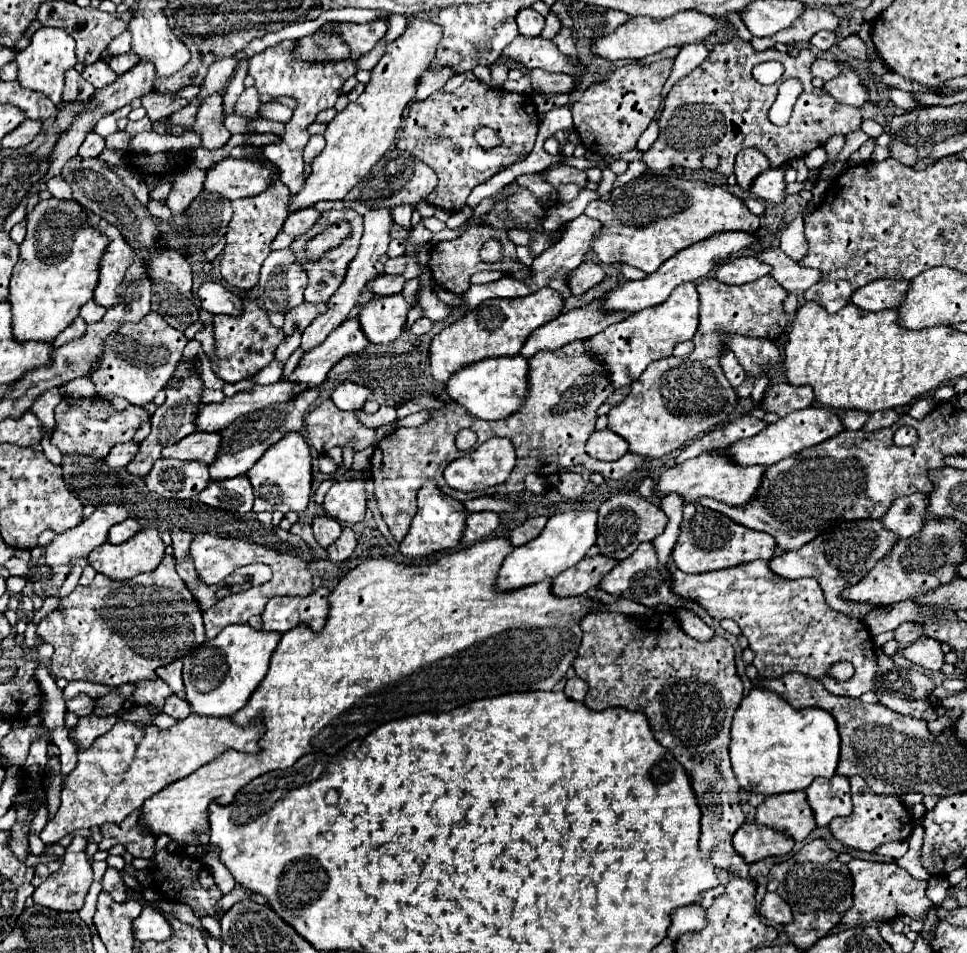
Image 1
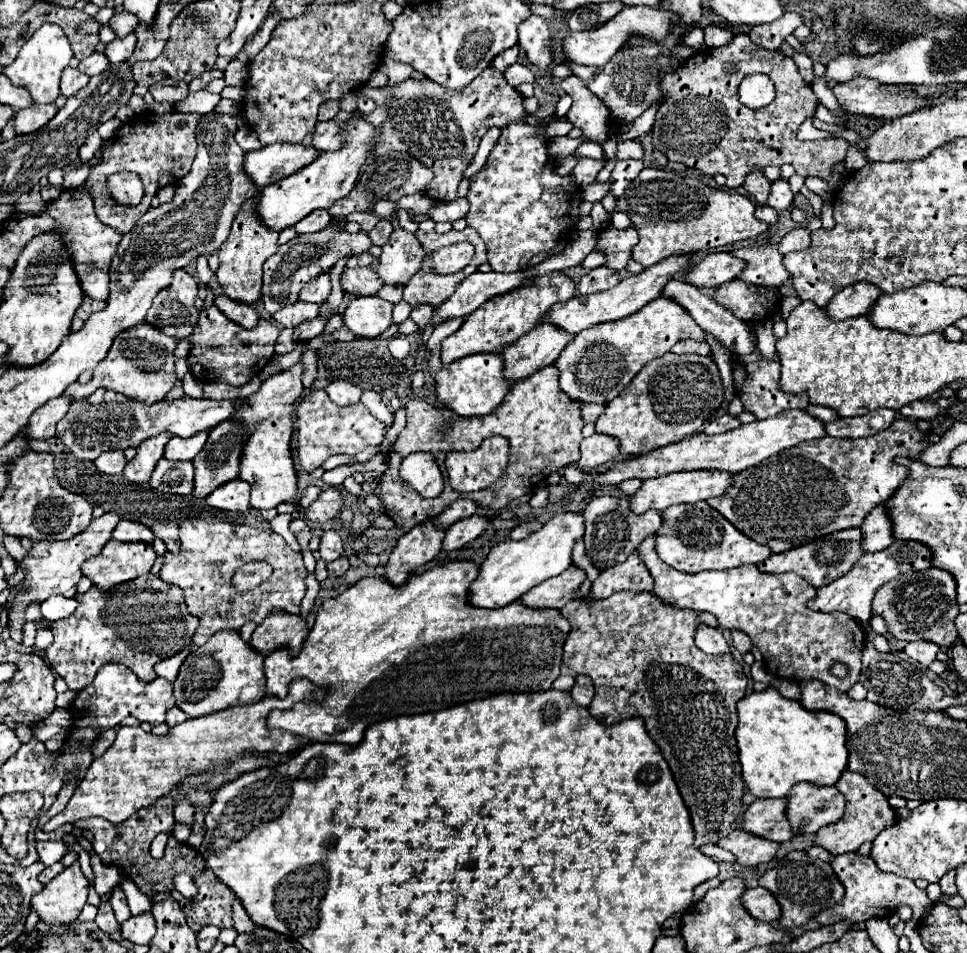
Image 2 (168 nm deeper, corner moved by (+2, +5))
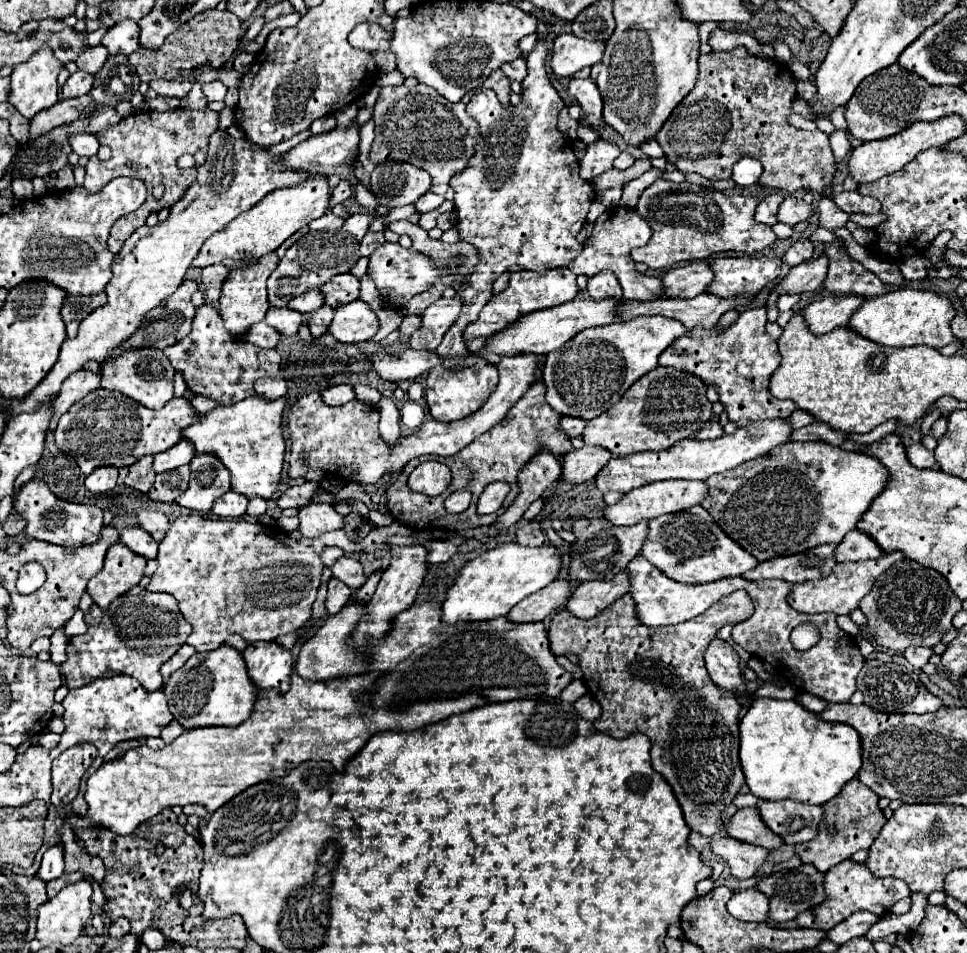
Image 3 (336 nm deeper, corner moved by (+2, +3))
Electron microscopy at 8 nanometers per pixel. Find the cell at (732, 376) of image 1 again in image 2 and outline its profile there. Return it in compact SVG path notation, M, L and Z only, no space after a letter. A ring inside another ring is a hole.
M662 295L630 317L580 331L574 341L564 347L560 359L556 359L556 367L560 369L560 387L570 395L570 399L580 403L608 403L646 363L668 353L676 341L704 341L704 337L706 333L696 325L688 311L674 299Z

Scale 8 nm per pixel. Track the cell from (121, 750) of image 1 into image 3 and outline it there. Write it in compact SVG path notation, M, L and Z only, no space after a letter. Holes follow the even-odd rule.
M292 671L292 677L290 677L290 691L288 693L278 693L278 691L258 691L256 695L256 709L252 709L252 717L248 717L242 725L238 725L236 729L228 729L228 727L210 727L210 729L190 729L190 731L184 731L172 745L166 745L164 749L160 751L154 751L146 745L142 747L136 747L136 749L130 749L126 751L126 755L118 761L110 761L110 763L104 763L96 773L92 773L88 777L88 791L86 791L86 801L88 801L88 817L102 823L104 827L108 827L112 833L116 835L130 835L140 823L148 821L150 817L158 815L162 809L168 809L168 807L174 807L174 805L190 805L190 803L196 803L196 805L204 805L208 813L214 813L216 809L220 809L224 803L228 803L234 795L242 793L244 789L260 783L260 781L272 781L272 779L278 779L278 777L284 777L288 775L288 771L304 761L328 761L334 765L336 771L342 771L344 765L368 743L368 739L378 733L378 731L414 731L414 729L420 729L424 725L432 725L432 723L438 723L438 721L444 721L452 715L460 715L460 713L466 713L468 709L476 709L476 707L482 707L482 705L488 705L488 701L478 695L478 693L468 693L468 695L460 695L460 697L452 697L452 699L430 699L430 701L412 701L408 705L392 705L390 709L372 709L366 701L362 701L362 695L364 693L370 693L370 689L376 685L376 679L380 677L380 673L376 671L368 671L368 673L360 673L360 675L348 675L348 677L336 677L336 679L326 679L326 681L310 681L310 679L302 679L298 673Z

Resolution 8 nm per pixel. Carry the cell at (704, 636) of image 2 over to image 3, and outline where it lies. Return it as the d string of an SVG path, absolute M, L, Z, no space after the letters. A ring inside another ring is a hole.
M714 639L712 645L706 649L706 669L710 679L724 691L736 695L740 705L748 703L748 691L740 675L740 659L736 651L722 639Z

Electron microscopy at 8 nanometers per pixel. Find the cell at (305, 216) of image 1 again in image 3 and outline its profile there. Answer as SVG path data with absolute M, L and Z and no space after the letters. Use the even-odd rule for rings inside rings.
M326 213L324 217L310 221L310 229L314 229L314 231L334 231L334 229L340 229L342 225L344 225L344 219L334 213Z

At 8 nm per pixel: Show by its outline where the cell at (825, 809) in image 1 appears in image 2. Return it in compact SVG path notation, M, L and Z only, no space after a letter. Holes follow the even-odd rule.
M798 783L788 793L786 815L794 833L816 833L828 823L836 823L846 809L846 799L836 785L818 787L814 783Z

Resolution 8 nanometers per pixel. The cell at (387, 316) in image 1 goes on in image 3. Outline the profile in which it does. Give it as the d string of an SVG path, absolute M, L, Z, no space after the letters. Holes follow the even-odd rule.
M360 299L334 311L334 319L328 327L328 333L344 345L354 345L368 341L378 331L378 319L374 311Z

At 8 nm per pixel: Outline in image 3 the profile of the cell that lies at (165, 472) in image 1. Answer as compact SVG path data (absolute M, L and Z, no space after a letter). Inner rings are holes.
M182 465L174 471L168 471L168 473L158 473L150 491L148 491L148 497L152 501L174 501L186 487L188 487L188 479L190 479L190 467L188 465Z

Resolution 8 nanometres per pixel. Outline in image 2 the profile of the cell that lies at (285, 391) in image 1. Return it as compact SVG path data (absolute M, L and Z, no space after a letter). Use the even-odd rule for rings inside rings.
M98 389L90 397L70 403L66 417L58 423L56 437L62 439L62 443L78 459L94 461L102 451L138 447L144 439L154 437L162 431L170 431L172 435L178 435L178 437L192 437L200 431L208 431L216 423L228 419L234 413L236 403L242 403L242 399L212 401L212 399L182 397L174 401L160 401L160 403L146 405L146 403L128 399L116 391Z

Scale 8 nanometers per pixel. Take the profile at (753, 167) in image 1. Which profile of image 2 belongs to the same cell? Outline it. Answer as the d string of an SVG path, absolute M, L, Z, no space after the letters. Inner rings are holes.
M754 167L754 169L746 175L742 187L748 191L748 195L752 195L752 197L756 199L756 203L760 203L760 205L766 203L770 181L766 179L766 175L764 175L764 171L762 171L760 167Z

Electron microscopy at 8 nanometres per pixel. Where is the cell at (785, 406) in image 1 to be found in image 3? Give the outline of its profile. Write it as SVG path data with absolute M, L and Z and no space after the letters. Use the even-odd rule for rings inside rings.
M766 307L744 311L728 327L694 327L678 337L658 361L660 367L674 367L696 375L706 387L716 387L720 403L736 427L746 427L760 419L788 419L796 405L792 401L780 401L768 393L768 381L774 369L780 365L780 353L776 341L766 333Z

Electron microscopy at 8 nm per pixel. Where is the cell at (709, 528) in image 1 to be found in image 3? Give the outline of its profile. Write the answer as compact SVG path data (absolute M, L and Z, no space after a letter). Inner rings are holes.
M700 505L680 513L660 515L648 521L648 537L642 545L640 555L648 559L656 569L660 569L666 577L686 585L710 583L724 577L738 577L758 565L758 561L748 551L740 549L740 545L736 545Z

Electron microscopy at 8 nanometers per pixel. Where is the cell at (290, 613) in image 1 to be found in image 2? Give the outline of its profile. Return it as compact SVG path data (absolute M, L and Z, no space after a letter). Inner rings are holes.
M276 609L256 627L250 645L264 655L278 647L288 647L290 655L296 655L296 651L302 649L308 633L308 621L302 615Z

